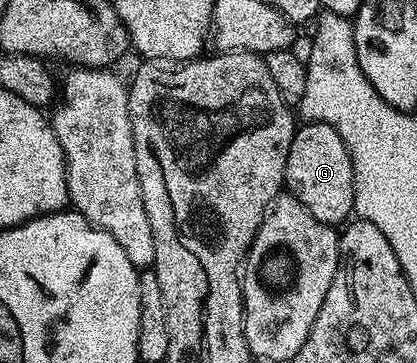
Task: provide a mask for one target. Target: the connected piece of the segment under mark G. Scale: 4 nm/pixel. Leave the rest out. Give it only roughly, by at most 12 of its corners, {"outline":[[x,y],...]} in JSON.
{"outline":[[336,128],[295,129],[284,186],[324,224],[354,214],[354,169]]}

